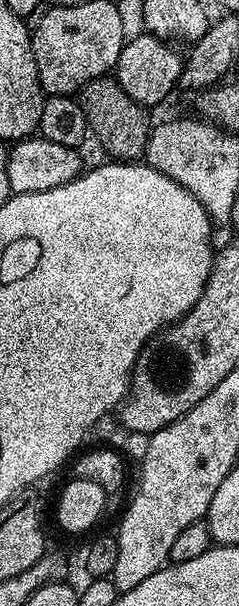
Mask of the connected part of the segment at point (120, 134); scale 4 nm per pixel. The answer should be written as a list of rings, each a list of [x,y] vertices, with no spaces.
[[[111,75],[99,76],[86,86],[82,86],[78,93],[82,110],[86,114],[88,131],[109,152],[111,159],[116,162],[136,162],[144,156],[148,145],[148,136],[154,124],[148,121],[149,109],[145,105],[134,102],[126,90]]]

